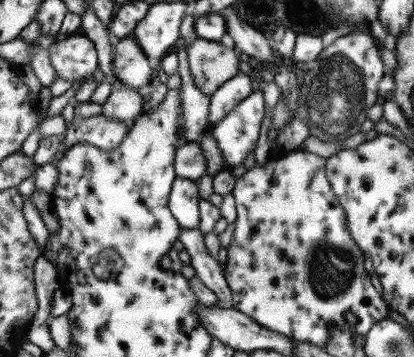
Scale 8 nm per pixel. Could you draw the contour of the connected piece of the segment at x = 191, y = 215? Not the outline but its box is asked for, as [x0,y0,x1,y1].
[170,178,200,227]

